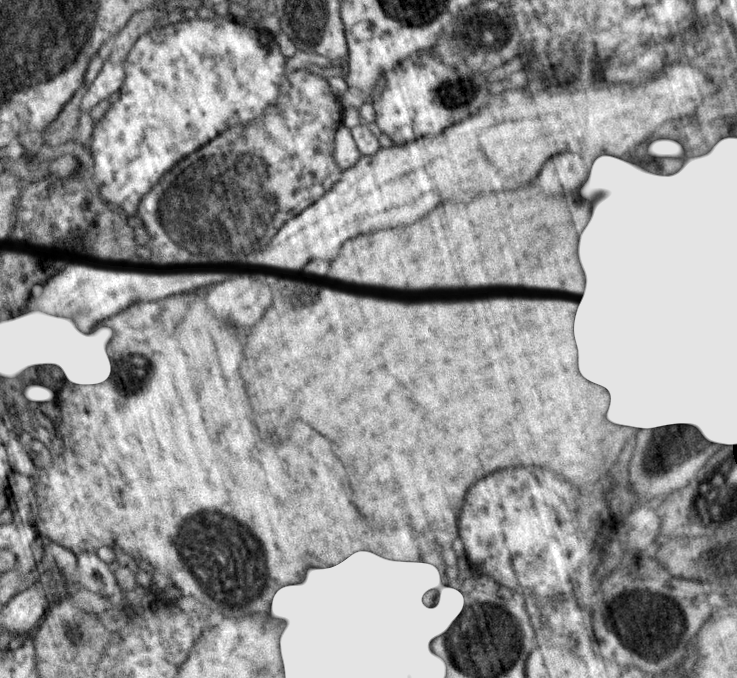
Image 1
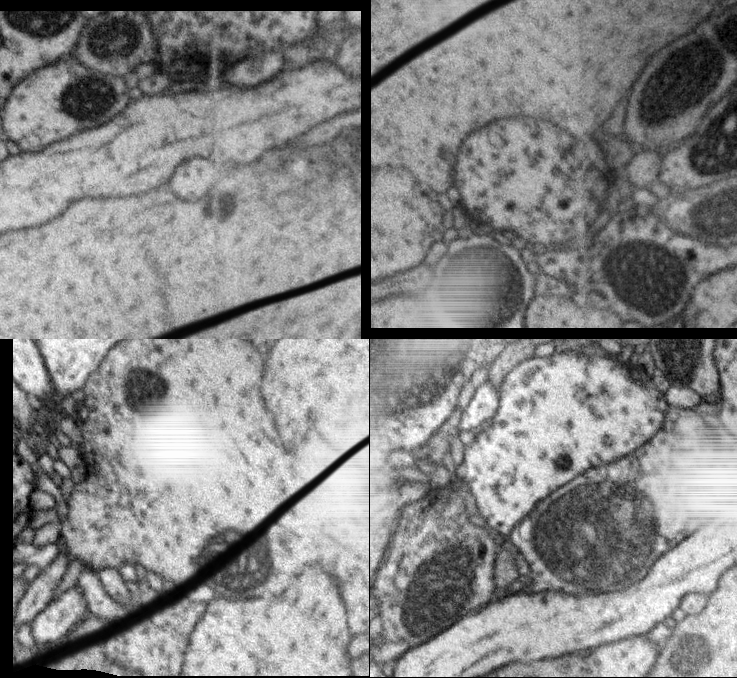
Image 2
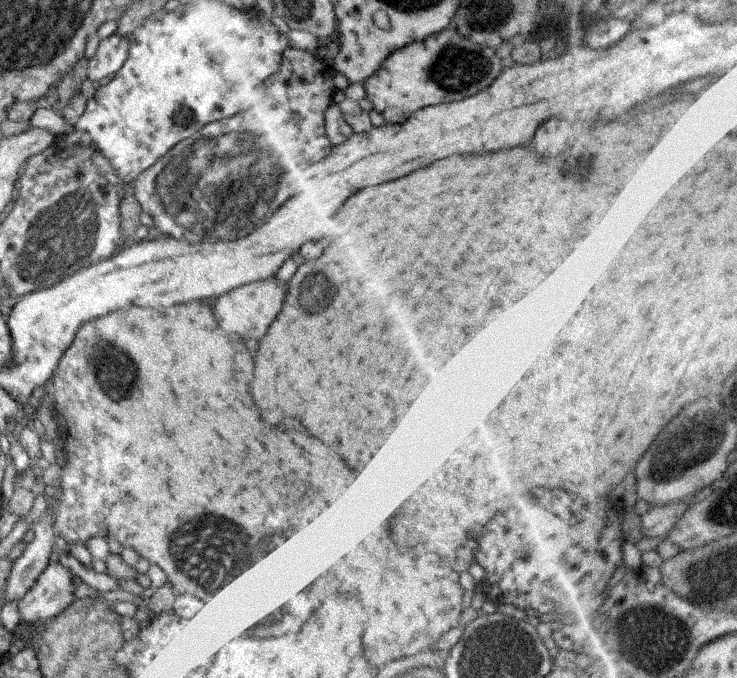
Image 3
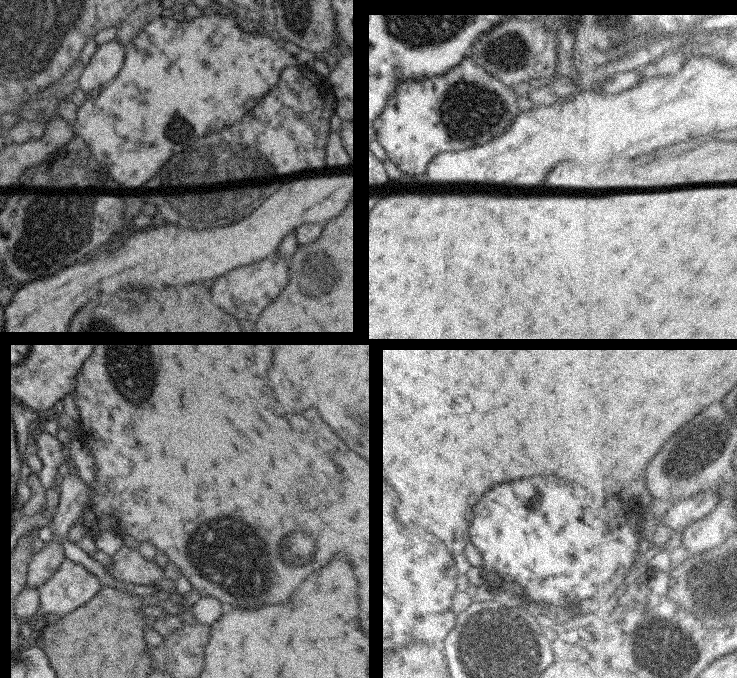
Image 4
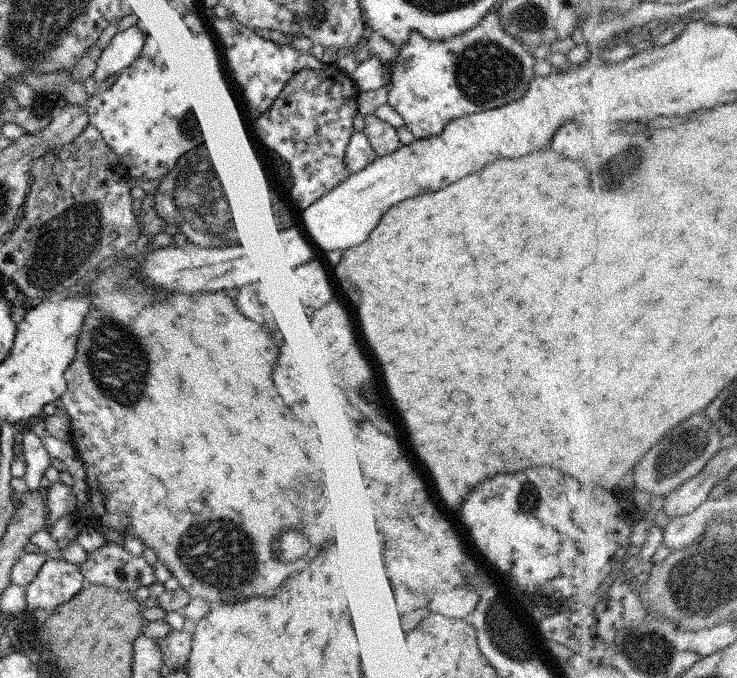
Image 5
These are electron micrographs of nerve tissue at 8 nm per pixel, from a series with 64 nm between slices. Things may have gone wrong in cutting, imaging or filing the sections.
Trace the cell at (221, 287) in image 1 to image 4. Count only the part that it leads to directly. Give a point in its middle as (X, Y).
(244, 293)

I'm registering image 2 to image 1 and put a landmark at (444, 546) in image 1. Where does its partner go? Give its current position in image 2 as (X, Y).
(439, 196)

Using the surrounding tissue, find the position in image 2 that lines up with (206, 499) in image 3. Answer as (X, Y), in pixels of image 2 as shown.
(232, 514)

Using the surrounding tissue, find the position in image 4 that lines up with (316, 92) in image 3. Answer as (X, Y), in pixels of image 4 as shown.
(313, 112)

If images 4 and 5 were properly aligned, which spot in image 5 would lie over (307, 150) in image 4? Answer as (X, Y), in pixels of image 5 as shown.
(323, 144)

